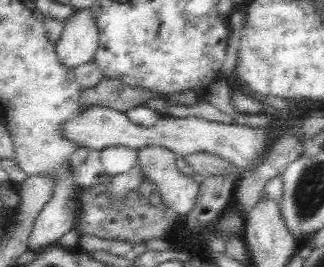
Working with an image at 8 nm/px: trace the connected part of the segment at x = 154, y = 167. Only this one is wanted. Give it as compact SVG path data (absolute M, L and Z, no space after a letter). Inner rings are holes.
M141 147L138 150L138 167L142 180L153 183L165 206L181 217L187 215L196 202L200 186L195 177L177 170L178 155L165 147Z

